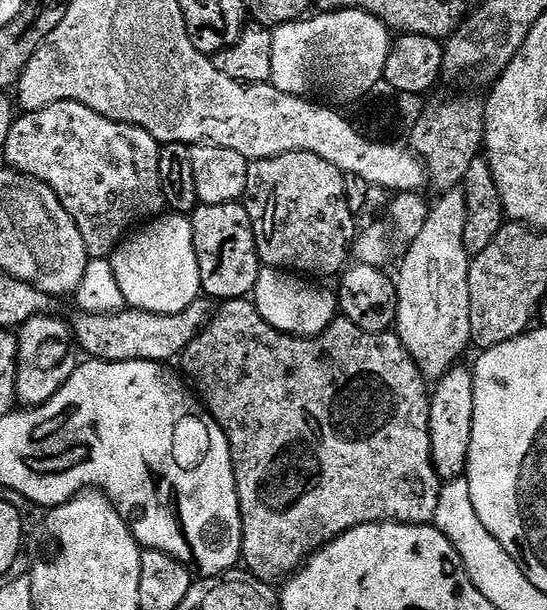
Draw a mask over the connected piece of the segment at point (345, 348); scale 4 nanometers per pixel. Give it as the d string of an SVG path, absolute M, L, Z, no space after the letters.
M235 299L232 301L221 302L217 306L214 318L210 321L210 326L202 332L196 339L192 339L190 346L183 351L180 358L180 364L186 368L185 376L192 382L193 388L196 390L197 396L200 398L207 414L212 418L213 424L224 431L224 435L230 444L230 454L232 455L232 463L234 464L234 478L236 479L236 487L238 488L238 512L240 514L240 524L242 527L242 555L241 560L246 561L245 568L254 576L267 583L273 582L273 577L285 578L287 575L293 574L311 555L323 549L324 546L335 541L341 533L347 533L350 529L355 529L357 525L373 525L383 521L396 521L403 525L424 525L433 522L436 515L436 503L438 496L442 490L438 472L434 470L434 464L430 458L430 395L431 390L428 388L427 378L423 377L422 372L416 367L416 363L412 359L412 355L408 355L408 351L404 347L404 343L398 338L397 332L387 331L384 333L369 333L368 331L360 331L360 327L356 327L356 323L352 323L347 317L341 315L334 318L334 322L326 328L318 337L292 337L288 333L282 333L279 329L273 329L265 319L258 314L253 300Z

